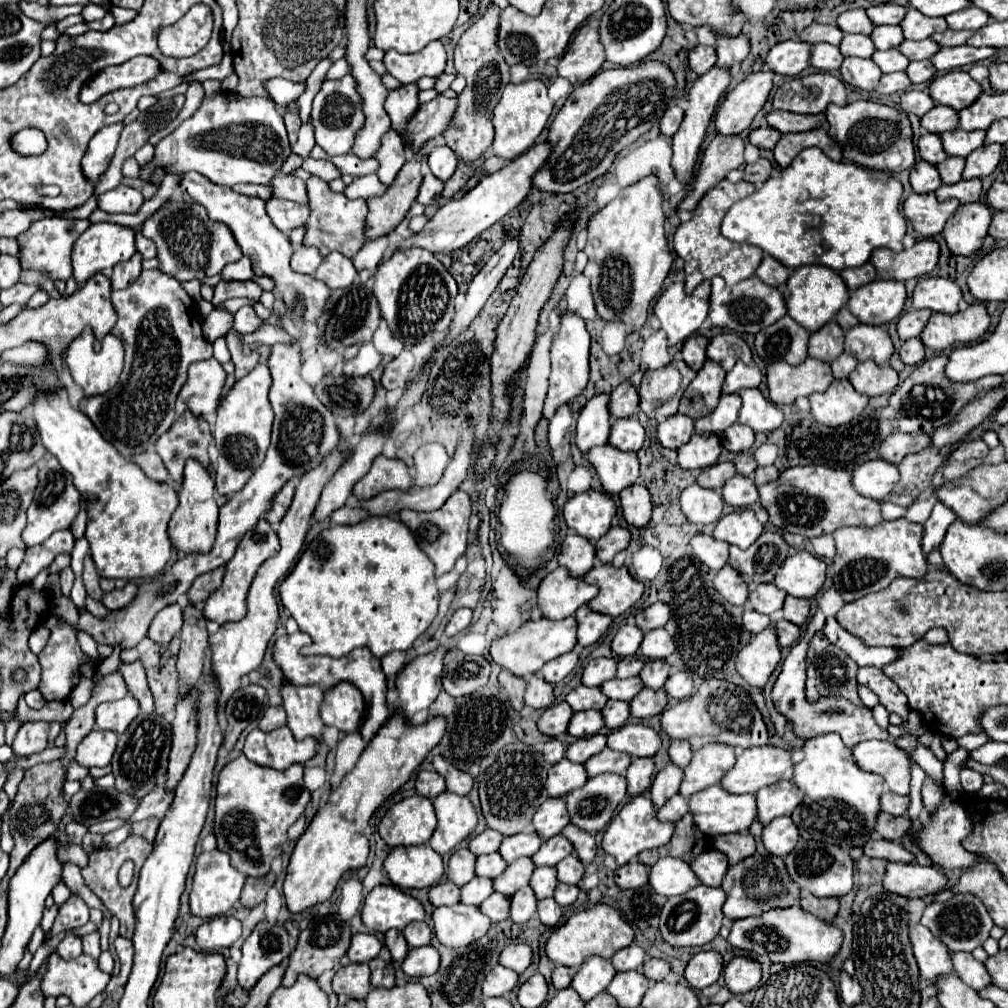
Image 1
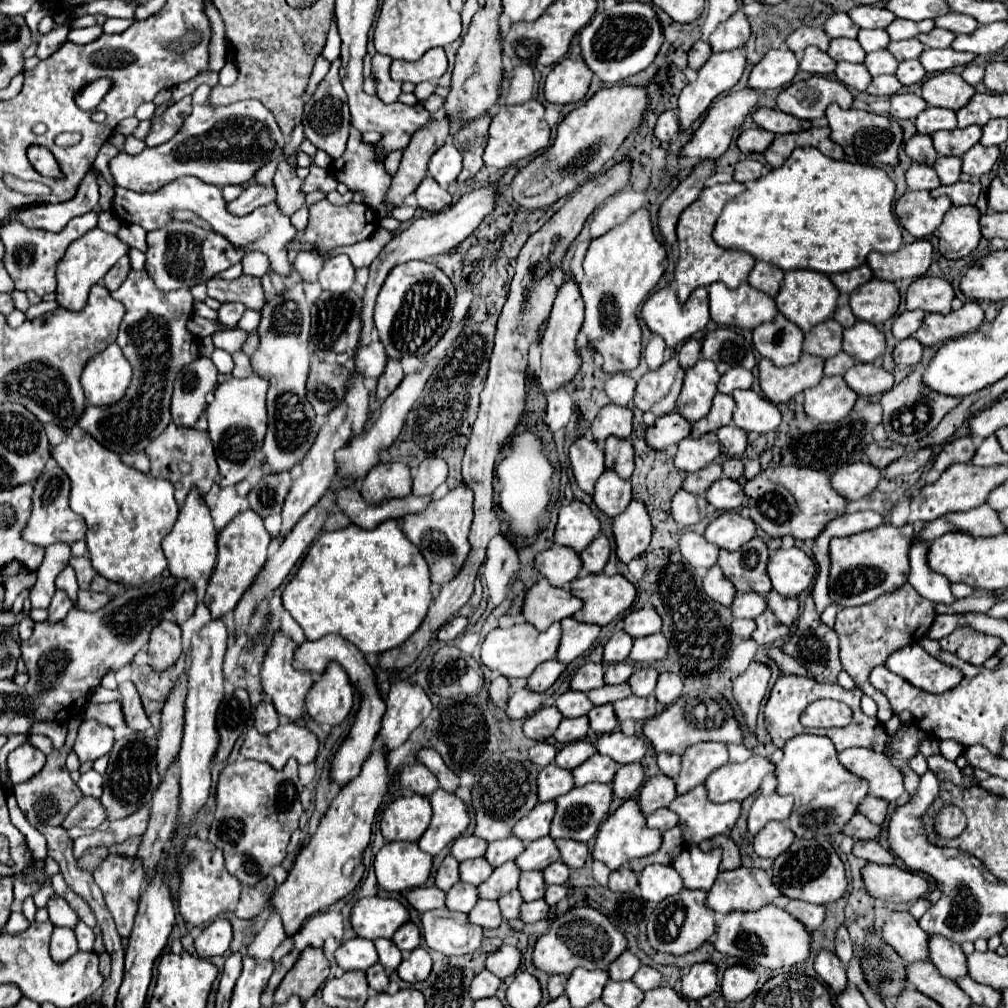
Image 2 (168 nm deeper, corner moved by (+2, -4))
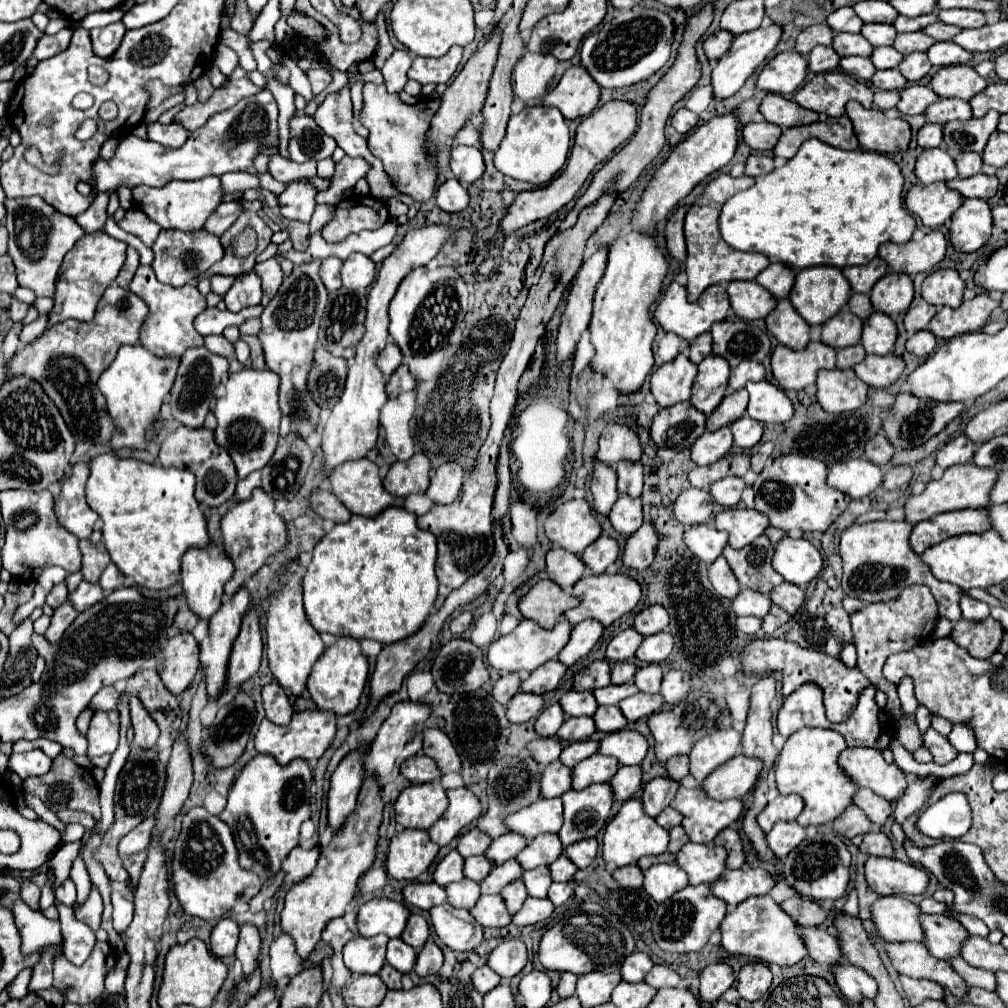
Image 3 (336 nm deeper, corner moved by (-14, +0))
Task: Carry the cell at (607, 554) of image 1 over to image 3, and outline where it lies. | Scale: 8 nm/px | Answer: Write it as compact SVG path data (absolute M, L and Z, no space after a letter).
M600 535L598 541L594 541L592 545L588 545L584 549L584 553L580 555L580 559L584 561L584 565L594 573L600 575L606 571L608 565L612 565L618 557L618 543L608 537L608 535Z

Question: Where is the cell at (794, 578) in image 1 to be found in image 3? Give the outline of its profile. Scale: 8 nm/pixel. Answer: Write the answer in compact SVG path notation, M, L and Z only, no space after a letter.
M786 535L774 545L772 567L784 577L784 581L806 587L820 575L824 559L808 539L792 539Z

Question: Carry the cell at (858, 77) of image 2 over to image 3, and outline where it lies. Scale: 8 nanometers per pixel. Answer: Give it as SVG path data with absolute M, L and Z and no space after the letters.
M844 57L844 59L840 59L840 69L846 71L848 75L864 79L864 81L870 81L872 73L876 71L868 57Z

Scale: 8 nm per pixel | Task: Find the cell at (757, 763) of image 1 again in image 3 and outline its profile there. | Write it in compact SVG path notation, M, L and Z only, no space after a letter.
M736 755L732 757L732 761L720 765L720 769L716 769L716 773L712 773L708 781L704 781L702 789L714 801L724 801L732 797L740 799L744 793L754 789L760 769L762 763L758 759Z

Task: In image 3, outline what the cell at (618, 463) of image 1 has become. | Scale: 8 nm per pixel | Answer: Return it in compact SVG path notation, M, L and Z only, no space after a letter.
M620 495L614 509L610 511L608 519L610 519L612 527L616 529L616 533L630 537L642 525L642 501Z

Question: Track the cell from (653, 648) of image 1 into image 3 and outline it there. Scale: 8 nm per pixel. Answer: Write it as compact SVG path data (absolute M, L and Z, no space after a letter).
M660 631L656 635L644 637L642 645L636 651L636 659L642 663L662 663L672 653L674 639L668 631Z

